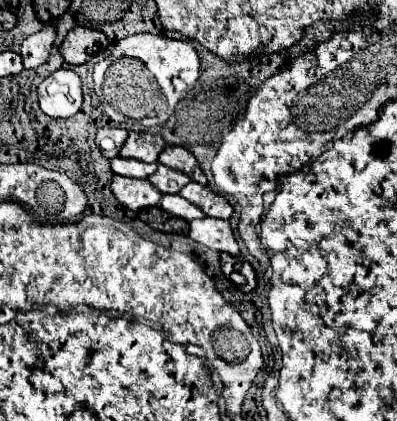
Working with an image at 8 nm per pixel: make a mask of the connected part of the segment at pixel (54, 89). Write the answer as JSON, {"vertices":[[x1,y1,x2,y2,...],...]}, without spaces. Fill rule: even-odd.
{"vertices":[[70,68,52,72,38,86,40,108,50,118,70,118,82,106,82,82]]}

